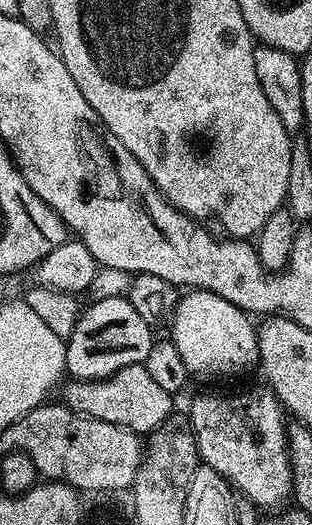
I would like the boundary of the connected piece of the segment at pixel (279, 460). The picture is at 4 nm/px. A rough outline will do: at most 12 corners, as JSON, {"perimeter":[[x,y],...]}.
{"perimeter":[[266,385],[199,395],[200,460],[256,509],[292,498],[285,408]]}

